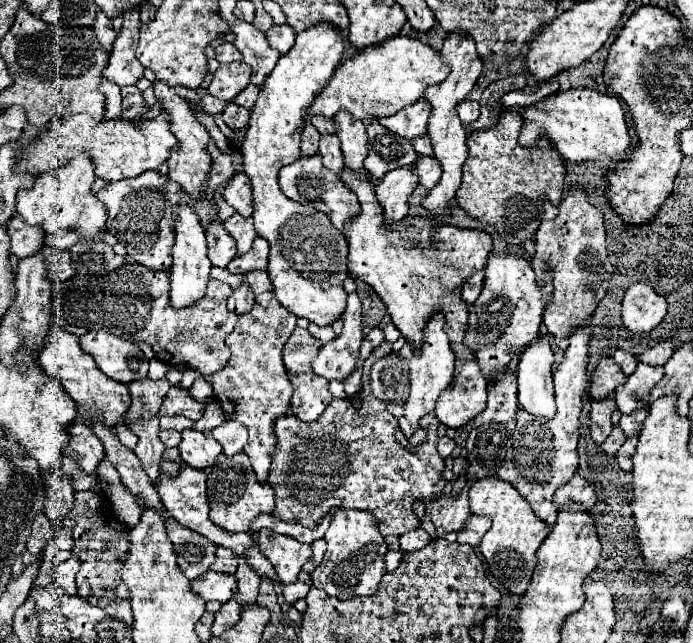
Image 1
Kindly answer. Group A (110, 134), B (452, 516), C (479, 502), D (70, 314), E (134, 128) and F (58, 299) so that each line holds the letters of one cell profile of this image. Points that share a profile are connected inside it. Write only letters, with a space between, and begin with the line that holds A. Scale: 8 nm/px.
A E
B
C
D F

